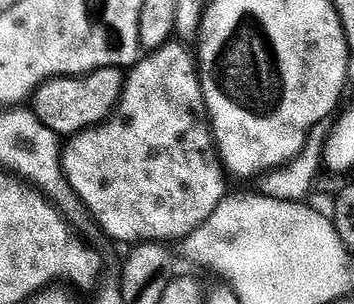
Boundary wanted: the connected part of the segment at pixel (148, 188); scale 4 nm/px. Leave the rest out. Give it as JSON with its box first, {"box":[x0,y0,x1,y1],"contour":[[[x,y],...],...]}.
{"box":[62,41,228,244],"contour":[[[170,41],[139,58],[129,68],[126,88],[114,108],[114,114],[105,123],[73,136],[62,147],[62,167],[72,189],[82,198],[91,217],[110,239],[119,244],[169,244],[170,239],[181,241],[208,221],[228,194],[227,172],[214,141],[210,114],[206,112],[206,98],[202,92],[195,52],[181,42]]]}

